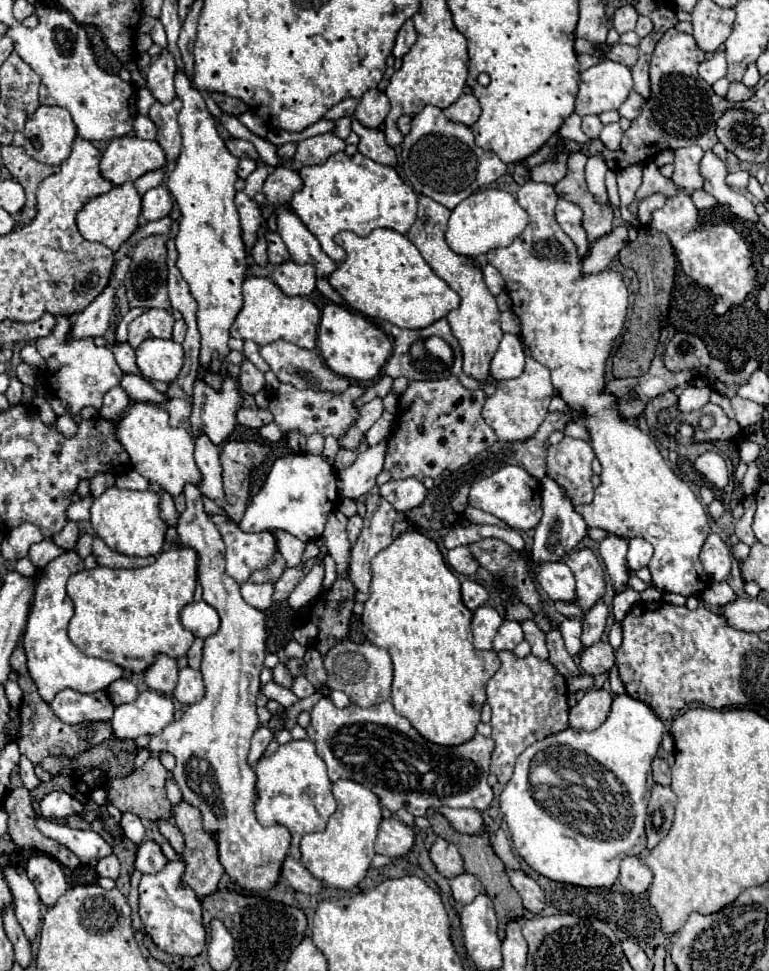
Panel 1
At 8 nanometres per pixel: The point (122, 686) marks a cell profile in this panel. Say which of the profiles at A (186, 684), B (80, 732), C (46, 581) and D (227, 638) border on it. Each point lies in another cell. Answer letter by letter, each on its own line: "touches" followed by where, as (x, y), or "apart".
A: apart
B: apart
C: touches (115, 680)
D: apart

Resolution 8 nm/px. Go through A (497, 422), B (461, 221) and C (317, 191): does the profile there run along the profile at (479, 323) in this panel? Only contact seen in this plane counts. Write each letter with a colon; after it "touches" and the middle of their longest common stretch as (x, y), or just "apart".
A: touches (499, 324)
B: touches (449, 246)
C: touches (416, 214)

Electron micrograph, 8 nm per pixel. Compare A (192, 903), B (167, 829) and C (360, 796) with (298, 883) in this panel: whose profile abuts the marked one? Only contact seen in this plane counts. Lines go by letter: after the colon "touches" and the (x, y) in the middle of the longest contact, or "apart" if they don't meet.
A: apart
B: apart
C: touches (312, 874)

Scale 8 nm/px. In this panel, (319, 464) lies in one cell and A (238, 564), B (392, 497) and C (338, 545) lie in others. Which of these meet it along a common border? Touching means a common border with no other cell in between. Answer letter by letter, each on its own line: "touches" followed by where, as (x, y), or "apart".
A: touches (251, 532)
B: apart
C: touches (327, 521)

